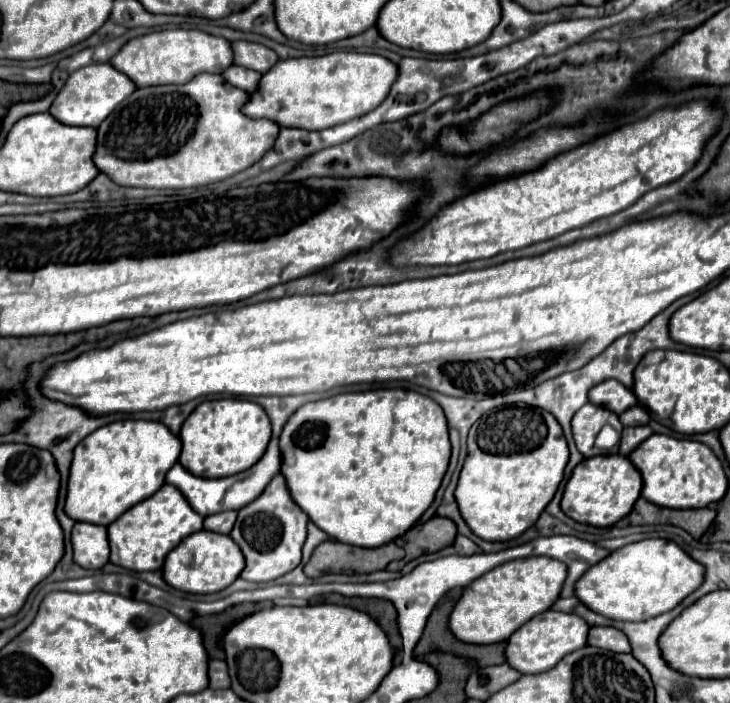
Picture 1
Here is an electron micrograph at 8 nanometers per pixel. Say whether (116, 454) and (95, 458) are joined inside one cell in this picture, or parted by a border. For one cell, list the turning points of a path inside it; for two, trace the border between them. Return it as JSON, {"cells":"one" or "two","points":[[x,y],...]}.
{"cells":"one","points":[[111,468]]}

